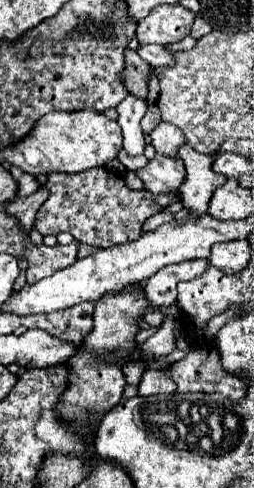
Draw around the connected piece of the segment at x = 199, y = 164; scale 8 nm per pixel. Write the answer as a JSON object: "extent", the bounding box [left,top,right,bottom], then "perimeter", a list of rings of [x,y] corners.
{"extent":[178,145,226,219],"perimeter":[[[182,145],[178,155],[186,167],[186,183],[180,187],[182,205],[194,219],[198,219],[208,211],[208,201],[226,177],[214,175],[212,157],[194,151],[190,145]]]}

